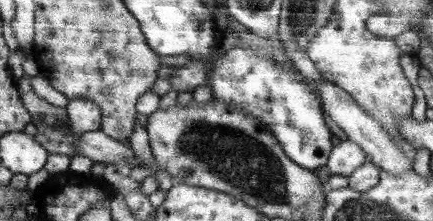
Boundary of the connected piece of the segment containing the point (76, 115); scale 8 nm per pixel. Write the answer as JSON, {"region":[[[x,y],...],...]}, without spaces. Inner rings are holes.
{"region":[[[76,98],[68,102],[66,109],[74,132],[85,133],[103,128],[103,110],[97,102],[87,98]]]}

